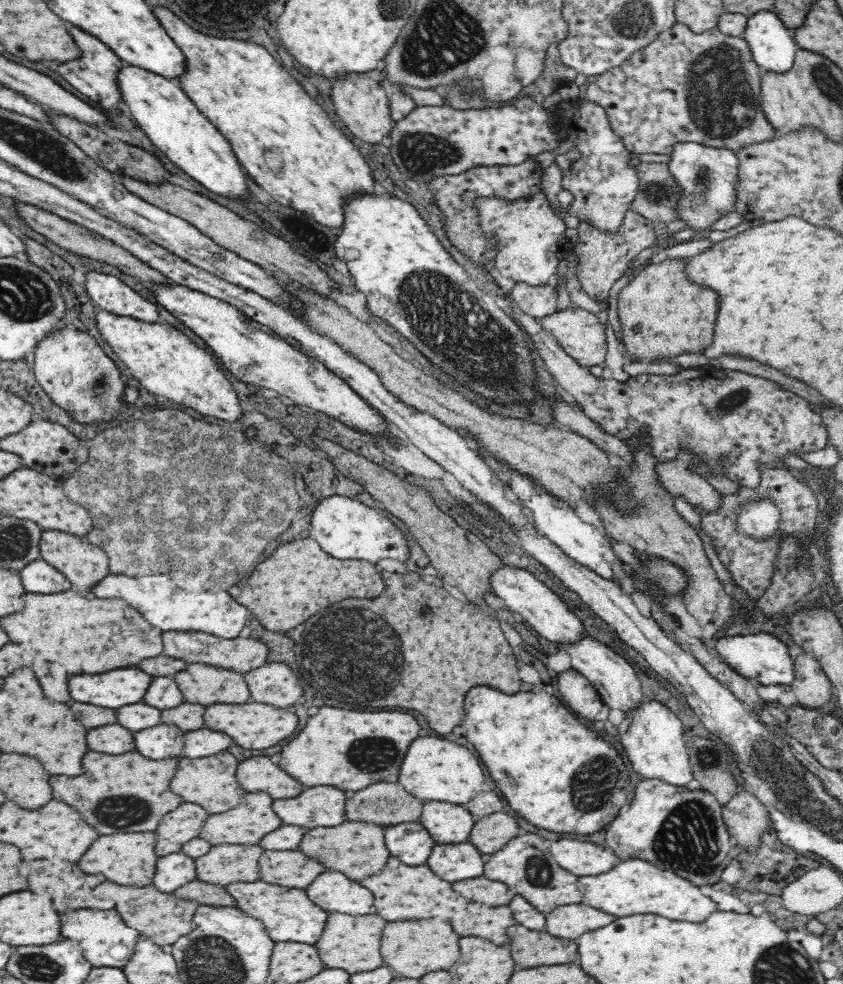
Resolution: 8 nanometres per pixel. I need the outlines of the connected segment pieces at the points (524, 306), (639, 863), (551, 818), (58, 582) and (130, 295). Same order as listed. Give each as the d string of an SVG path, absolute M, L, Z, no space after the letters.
M516 282L510 298L524 313L535 319L543 319L558 310L556 307L557 290L552 282L542 286L530 286L526 283Z
M640 858L624 860L616 868L611 868L600 876L580 877L580 880L582 878L584 878L582 883L585 885L583 902L615 917L652 912L670 920L704 922L714 910L717 910L716 902L704 896L699 886L678 876L675 872L658 868Z
M476 686L468 690L464 704L466 720L462 726L466 726L466 738L478 750L480 760L488 766L504 798L528 822L552 832L568 832L564 836L592 834L606 828L606 824L619 815L618 812L623 812L622 804L626 800L612 800L614 792L624 789L629 782L622 757L610 741L598 738L596 732L588 730L576 716L572 716L558 698L542 690L508 696L496 688Z
M34 560L30 562L22 572L22 584L28 592L38 592L38 594L56 594L70 590L70 582L62 572L46 564L44 560Z
M88 271L85 289L94 304L105 311L120 316L130 316L145 323L158 323L156 304L144 300L138 292L112 274Z

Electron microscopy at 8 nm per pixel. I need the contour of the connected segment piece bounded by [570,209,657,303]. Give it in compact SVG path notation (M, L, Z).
M632 209L625 212L623 224L617 228L617 231L606 233L588 221L580 221L577 230L578 243L572 245L570 250L578 256L578 278L582 290L585 290L597 303L606 303L608 292L612 290L616 280L626 274L626 268L636 260L636 256L657 242L654 222Z

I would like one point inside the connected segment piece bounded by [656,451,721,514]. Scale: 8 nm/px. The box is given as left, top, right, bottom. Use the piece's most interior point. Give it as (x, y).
(677, 477)

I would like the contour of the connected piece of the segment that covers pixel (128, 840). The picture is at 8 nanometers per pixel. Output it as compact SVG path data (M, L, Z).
M128 832L128 834L114 834L114 836L100 836L92 848L80 858L78 866L86 874L102 872L110 882L116 884L136 884L148 886L152 884L154 870L156 870L156 834L154 832Z

